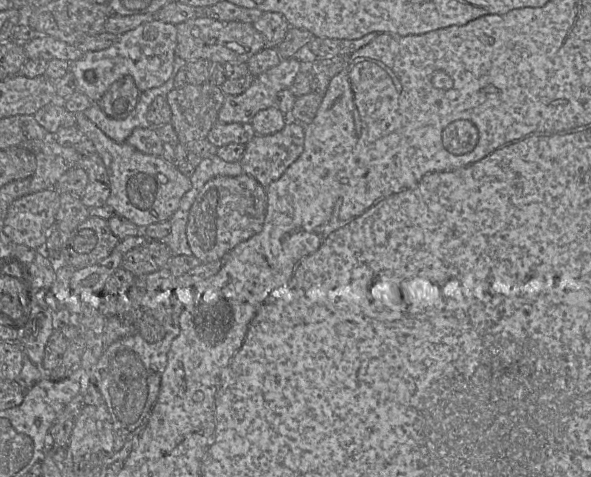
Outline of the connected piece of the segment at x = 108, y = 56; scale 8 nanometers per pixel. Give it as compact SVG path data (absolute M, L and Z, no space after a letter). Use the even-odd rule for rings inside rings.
M153 20L121 36L110 47L85 53L70 63L77 82L77 92L97 102L109 87L125 76L133 77L140 92L163 85L171 76L176 58L177 30L172 23Z

